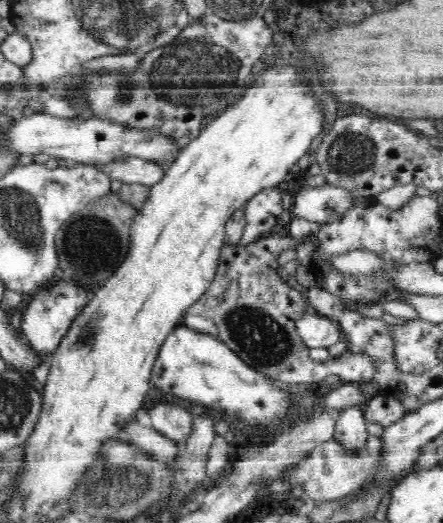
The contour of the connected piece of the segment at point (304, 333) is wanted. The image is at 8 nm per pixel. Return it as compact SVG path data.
M305 313L301 319L295 321L295 330L309 349L315 349L315 347L328 349L341 341L341 329L338 323L318 313L316 315Z

